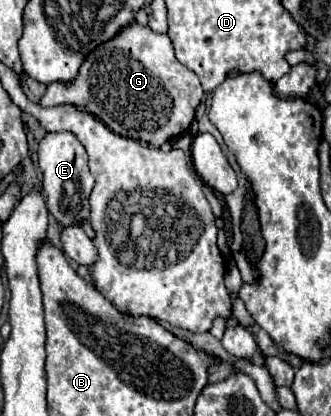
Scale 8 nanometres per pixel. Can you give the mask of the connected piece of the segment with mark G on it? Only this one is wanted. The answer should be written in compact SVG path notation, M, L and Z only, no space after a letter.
M134 20L120 28L114 38L98 44L84 58L74 80L48 84L40 106L74 104L100 118L120 136L162 146L190 128L202 96L198 76L178 62L168 34L156 34Z

